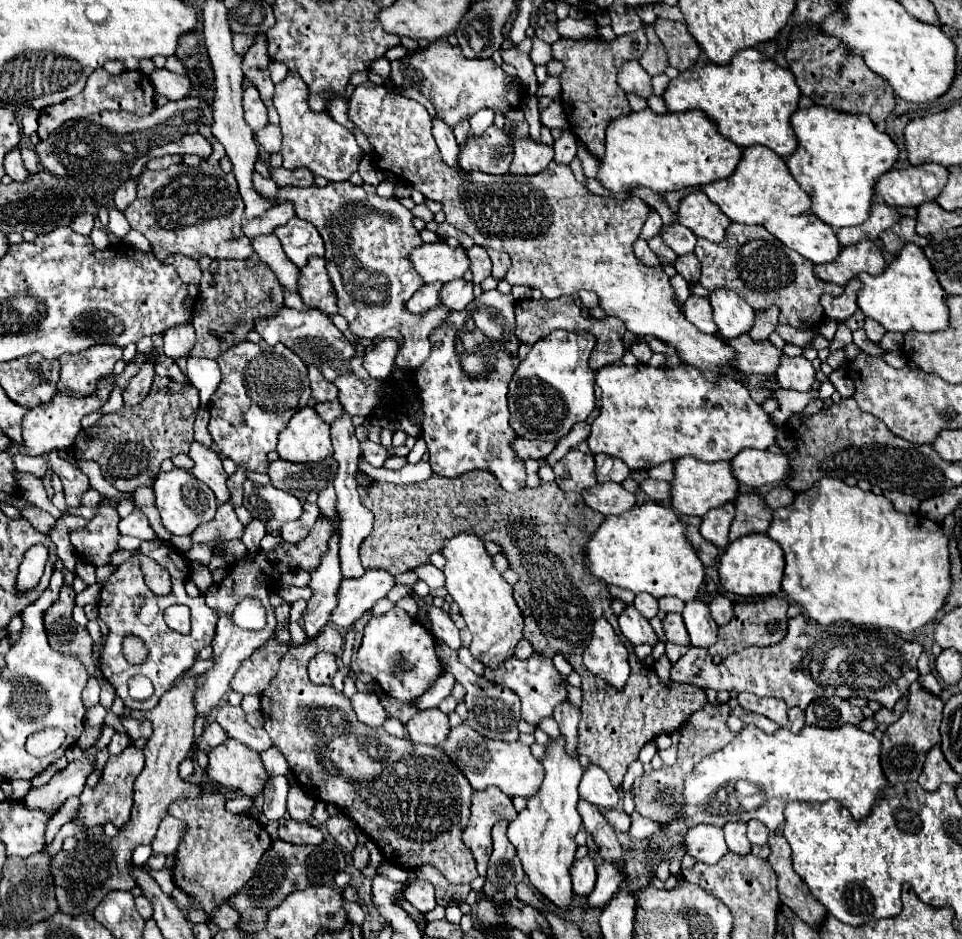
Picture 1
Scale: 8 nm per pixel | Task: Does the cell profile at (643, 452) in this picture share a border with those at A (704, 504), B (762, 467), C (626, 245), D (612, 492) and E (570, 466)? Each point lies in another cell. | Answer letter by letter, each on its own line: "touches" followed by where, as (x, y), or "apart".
A: touches (702, 459)
B: touches (749, 448)
C: touches (701, 372)
D: apart
E: touches (588, 448)

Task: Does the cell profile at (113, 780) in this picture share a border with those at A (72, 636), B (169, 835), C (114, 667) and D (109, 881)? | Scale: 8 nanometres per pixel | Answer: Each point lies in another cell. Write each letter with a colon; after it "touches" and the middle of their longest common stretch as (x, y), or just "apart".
A: apart
B: apart
C: apart
D: touches (133, 790)

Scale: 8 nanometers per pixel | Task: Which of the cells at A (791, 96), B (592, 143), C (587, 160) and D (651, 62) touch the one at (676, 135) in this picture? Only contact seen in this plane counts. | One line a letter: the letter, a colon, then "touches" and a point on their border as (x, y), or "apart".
A: touches (713, 122)
B: touches (606, 130)
C: touches (598, 170)
D: apart

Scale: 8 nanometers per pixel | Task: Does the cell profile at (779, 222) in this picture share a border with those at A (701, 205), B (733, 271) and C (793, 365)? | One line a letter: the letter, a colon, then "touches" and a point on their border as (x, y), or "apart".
A: apart
B: touches (788, 246)
C: apart

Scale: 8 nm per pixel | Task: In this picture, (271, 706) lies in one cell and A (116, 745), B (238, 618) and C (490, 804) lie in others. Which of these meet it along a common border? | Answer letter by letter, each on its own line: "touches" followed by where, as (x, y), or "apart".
A: apart
B: apart
C: touches (462, 838)

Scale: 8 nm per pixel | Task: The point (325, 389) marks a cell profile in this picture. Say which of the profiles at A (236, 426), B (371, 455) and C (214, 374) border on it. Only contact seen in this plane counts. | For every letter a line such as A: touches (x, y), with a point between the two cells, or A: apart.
A: touches (309, 384)
B: apart
C: apart

